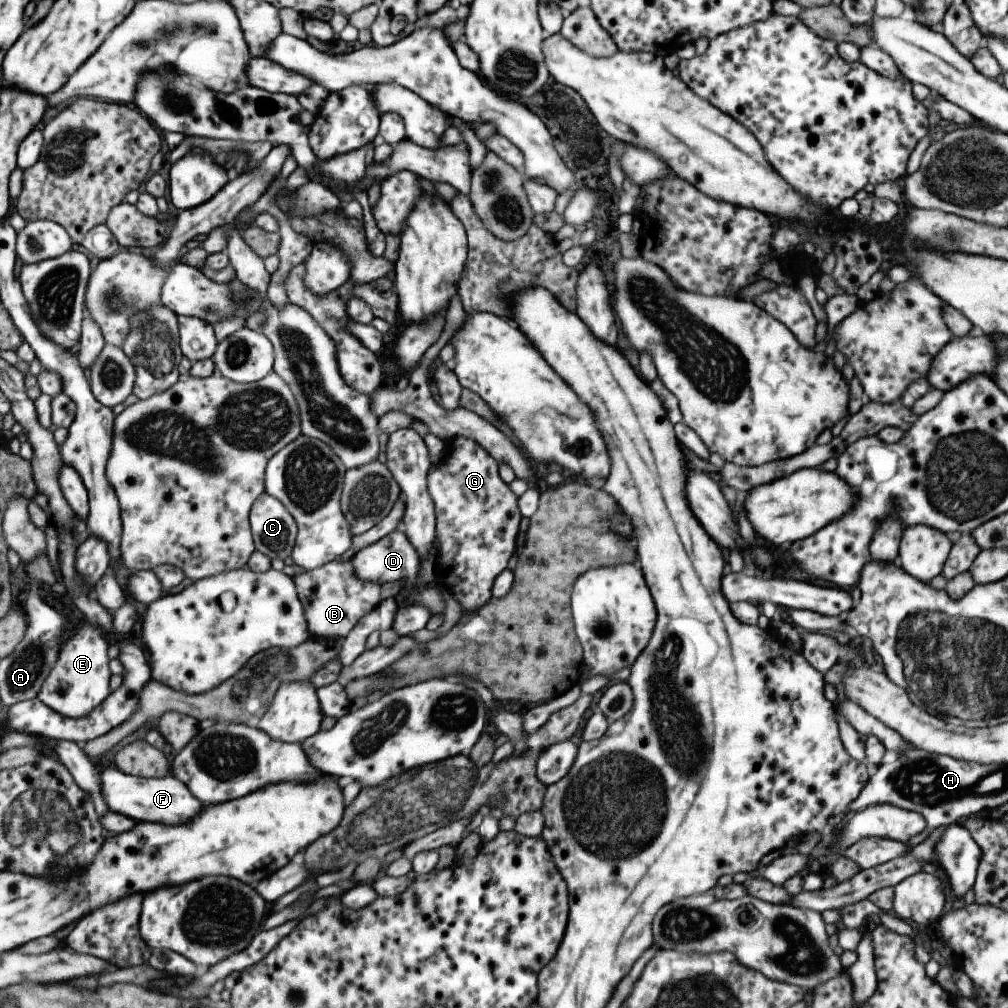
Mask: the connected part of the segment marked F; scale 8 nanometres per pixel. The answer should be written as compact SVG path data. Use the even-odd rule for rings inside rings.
M112 767L102 769L98 775L101 796L108 810L115 814L125 814L127 818L131 816L138 822L147 820L147 822L159 822L165 826L177 826L195 818L195 814L201 812L201 802L195 796L191 796L187 787L173 775L168 774L159 778L136 777Z

